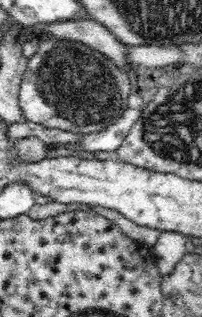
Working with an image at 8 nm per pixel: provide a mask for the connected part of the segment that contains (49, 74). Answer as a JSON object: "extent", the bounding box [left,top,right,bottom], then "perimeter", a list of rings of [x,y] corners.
{"extent":[18,37,131,135],"perimeter":[[[51,37],[36,45],[37,51],[27,58],[18,96],[26,119],[83,135],[101,132],[122,117],[131,83],[111,59],[79,41]]]}

